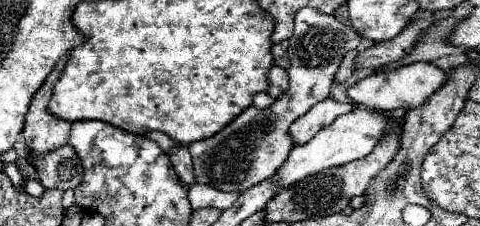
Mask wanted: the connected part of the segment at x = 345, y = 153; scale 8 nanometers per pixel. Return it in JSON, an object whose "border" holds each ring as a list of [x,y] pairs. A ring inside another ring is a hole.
{"border":[[[356,106],[356,110],[352,114],[336,118],[336,122],[332,126],[320,130],[308,144],[296,146],[296,150],[292,150],[292,154],[288,156],[288,162],[284,162],[284,166],[280,166],[280,170],[276,170],[276,174],[274,174],[274,182],[278,188],[276,194],[288,190],[296,182],[300,182],[306,176],[312,176],[320,170],[342,166],[352,160],[364,158],[376,146],[376,142],[382,138],[382,134],[390,130],[390,124],[392,124],[392,120],[384,118],[382,114],[366,112],[360,106]]]}

